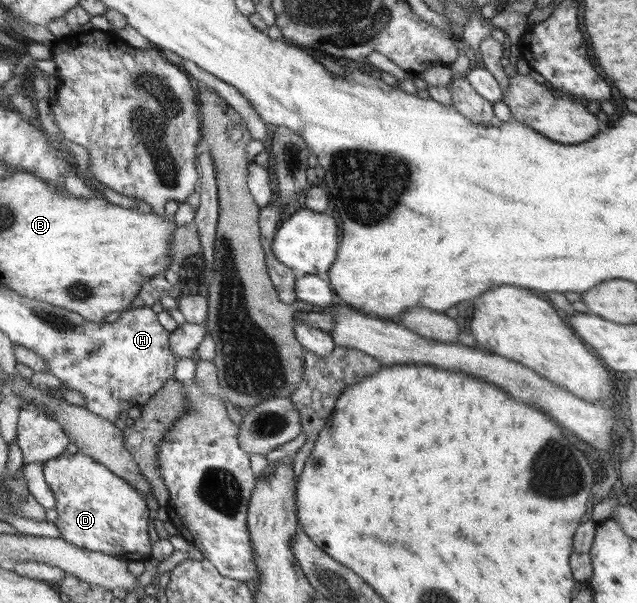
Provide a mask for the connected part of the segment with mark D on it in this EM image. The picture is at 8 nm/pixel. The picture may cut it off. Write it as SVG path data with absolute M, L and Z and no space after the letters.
M77 452L75 454L63 453L59 457L44 462L45 481L53 489L57 511L56 524L60 527L61 538L77 547L89 551L103 552L107 555L120 557L130 561L145 561L151 553L151 541L147 535L149 527L149 511L143 496L102 463L97 463L91 456Z

